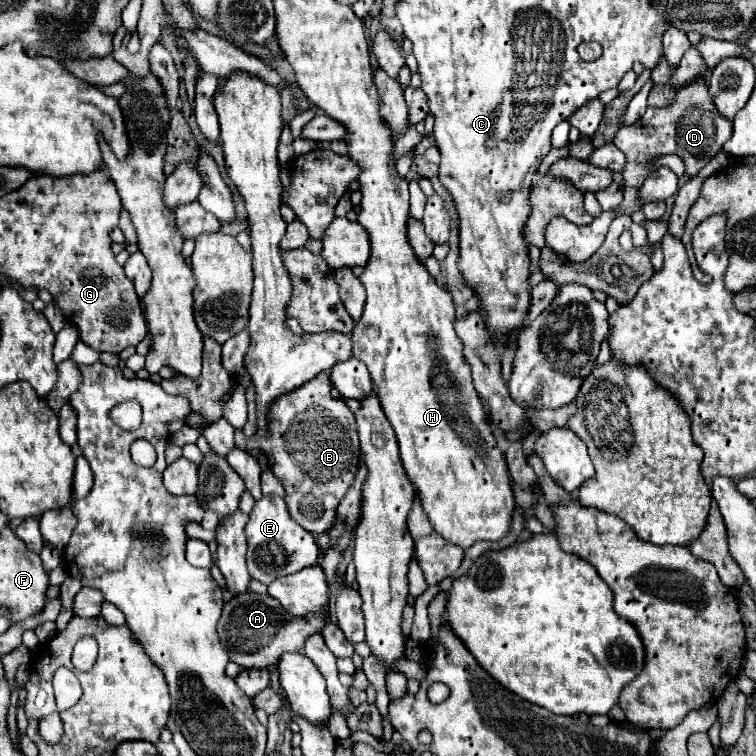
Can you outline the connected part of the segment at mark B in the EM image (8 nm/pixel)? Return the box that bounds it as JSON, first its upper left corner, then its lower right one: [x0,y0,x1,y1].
[235,372,359,534]

